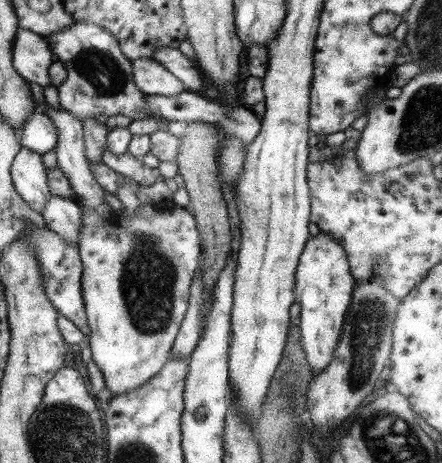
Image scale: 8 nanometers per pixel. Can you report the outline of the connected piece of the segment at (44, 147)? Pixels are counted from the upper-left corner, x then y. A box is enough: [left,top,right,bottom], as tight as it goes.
[19,111,58,156]

